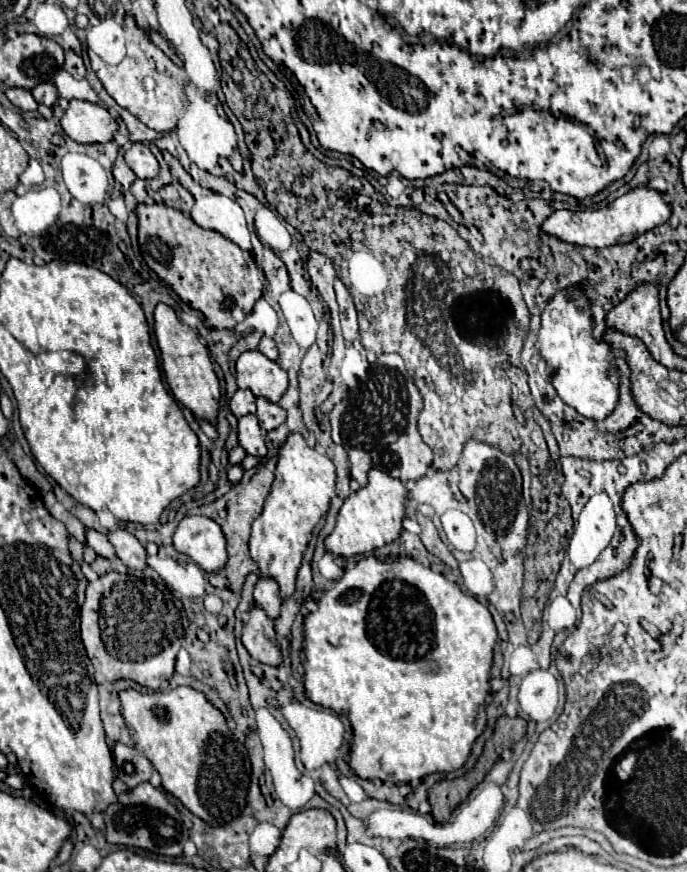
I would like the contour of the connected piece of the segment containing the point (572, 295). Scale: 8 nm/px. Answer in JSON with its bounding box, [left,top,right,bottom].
[536,290,618,420]

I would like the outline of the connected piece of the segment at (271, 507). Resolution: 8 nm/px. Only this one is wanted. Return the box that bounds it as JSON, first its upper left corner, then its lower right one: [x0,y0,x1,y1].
[250,432,336,600]

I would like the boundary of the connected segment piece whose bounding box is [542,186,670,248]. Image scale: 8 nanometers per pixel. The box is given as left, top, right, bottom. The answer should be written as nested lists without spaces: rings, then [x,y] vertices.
[[[638,186],[624,196],[616,198],[610,206],[602,210],[586,210],[586,212],[570,212],[570,210],[556,210],[542,222],[542,232],[554,236],[562,242],[588,246],[588,248],[606,248],[614,244],[632,242],[636,236],[664,224],[670,218],[670,206],[664,202],[664,196],[648,186]]]

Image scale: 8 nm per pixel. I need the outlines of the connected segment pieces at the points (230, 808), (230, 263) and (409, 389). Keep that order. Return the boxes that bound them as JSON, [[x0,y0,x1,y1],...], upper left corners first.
[[120,686,250,826],[138,204,262,328],[330,354,432,486]]

